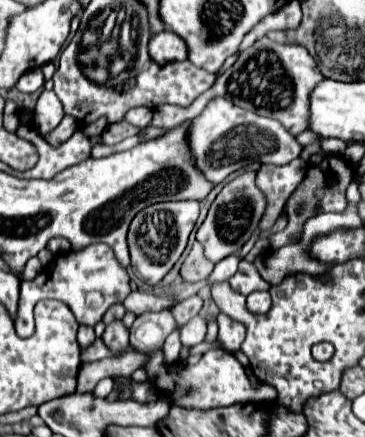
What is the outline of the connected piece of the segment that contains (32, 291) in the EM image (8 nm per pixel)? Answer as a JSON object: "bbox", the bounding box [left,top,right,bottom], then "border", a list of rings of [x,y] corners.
{"bbox":[16,245,130,337],"border":[[[90,245],[88,249],[82,249],[80,253],[66,253],[54,259],[52,265],[44,267],[38,277],[32,281],[22,281],[20,287],[20,313],[16,319],[16,333],[20,337],[28,337],[28,329],[34,329],[32,311],[34,305],[42,299],[58,299],[70,307],[76,321],[80,325],[94,327],[102,321],[104,313],[116,305],[122,303],[130,295],[130,277],[126,269],[120,269],[112,249],[108,245]]]}

